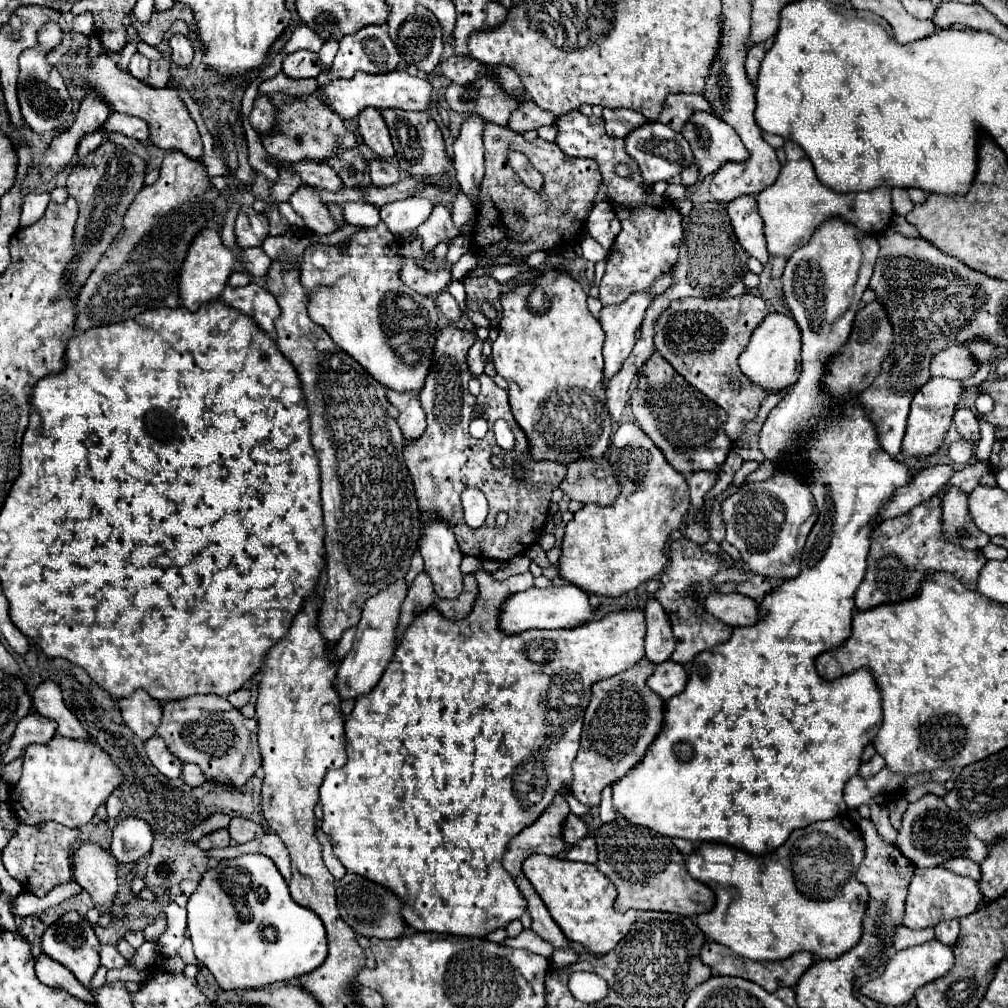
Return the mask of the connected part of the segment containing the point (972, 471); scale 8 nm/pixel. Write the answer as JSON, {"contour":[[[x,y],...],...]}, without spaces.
{"contour":[[[976,462],[976,464],[972,464],[972,466],[966,466],[964,470],[954,472],[954,476],[946,482],[946,486],[944,486],[942,492],[948,492],[950,488],[958,488],[958,490],[962,490],[964,494],[970,494],[970,492],[978,486],[980,476],[986,474],[988,470],[990,470],[990,468],[988,468],[988,464],[984,464],[984,462]]]}

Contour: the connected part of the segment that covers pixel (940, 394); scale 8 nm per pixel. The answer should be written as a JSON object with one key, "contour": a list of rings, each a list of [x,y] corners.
{"contour":[[[930,378],[926,388],[918,390],[918,396],[912,400],[910,416],[906,434],[902,440],[902,454],[906,456],[932,456],[940,450],[944,436],[952,424],[952,414],[956,410],[956,404],[962,394],[962,384],[958,380],[950,378]]]}

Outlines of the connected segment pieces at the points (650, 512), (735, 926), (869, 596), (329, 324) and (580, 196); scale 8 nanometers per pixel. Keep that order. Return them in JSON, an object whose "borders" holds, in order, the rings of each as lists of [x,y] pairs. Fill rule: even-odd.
{"borders":[[[[632,422],[620,424],[608,454],[620,480],[620,496],[608,508],[586,504],[574,514],[572,522],[566,524],[558,572],[562,580],[586,594],[620,598],[658,576],[668,564],[666,542],[690,510],[690,492],[686,478],[666,462],[654,442]]],[[[832,818],[794,830],[784,846],[766,854],[770,858],[754,858],[732,846],[704,842],[686,858],[690,876],[710,886],[716,894],[714,910],[698,916],[698,928],[712,942],[724,944],[734,954],[748,960],[786,960],[800,950],[808,950],[820,960],[836,960],[854,948],[862,938],[868,888],[856,880],[856,872],[864,860],[864,850],[866,846],[860,828],[848,818]]],[[[932,496],[930,500],[912,508],[908,514],[886,520],[872,528],[868,570],[862,584],[856,590],[856,610],[866,612],[882,604],[898,604],[910,600],[920,592],[922,580],[934,572],[950,572],[968,590],[976,590],[978,574],[988,560],[982,556],[982,552],[958,548],[958,544],[942,540],[940,504],[940,498]]],[[[386,224],[364,228],[350,238],[344,252],[330,246],[330,264],[324,270],[314,268],[310,262],[312,246],[300,262],[302,286],[310,294],[310,318],[330,334],[340,350],[348,352],[382,386],[420,394],[432,366],[438,308],[434,298],[422,296],[400,282],[402,258],[390,244],[398,244],[398,240],[388,232]]],[[[486,124],[484,128],[484,148],[486,176],[480,188],[478,222],[474,230],[476,252],[498,256],[500,252],[508,250],[512,256],[524,260],[530,252],[550,252],[556,246],[570,246],[580,240],[592,200],[602,180],[600,168],[598,164],[594,164],[594,160],[570,158],[554,142],[544,142],[540,138],[526,142],[522,134],[494,124]],[[510,150],[524,152],[532,166],[544,176],[546,200],[540,200],[540,192],[524,188],[524,184],[518,180],[518,176],[506,162],[506,154]],[[516,212],[522,212],[522,218],[518,218]]]]}

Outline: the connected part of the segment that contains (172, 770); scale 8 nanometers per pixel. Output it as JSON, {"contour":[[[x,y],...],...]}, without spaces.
{"contour":[[[152,736],[146,740],[146,754],[152,760],[152,764],[164,774],[166,778],[178,778],[182,772],[182,762],[166,748],[164,740],[160,736]]]}

